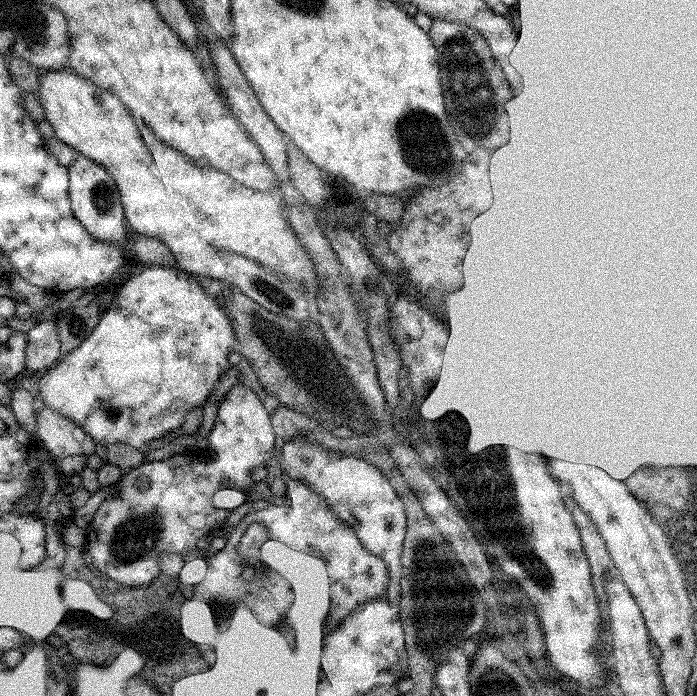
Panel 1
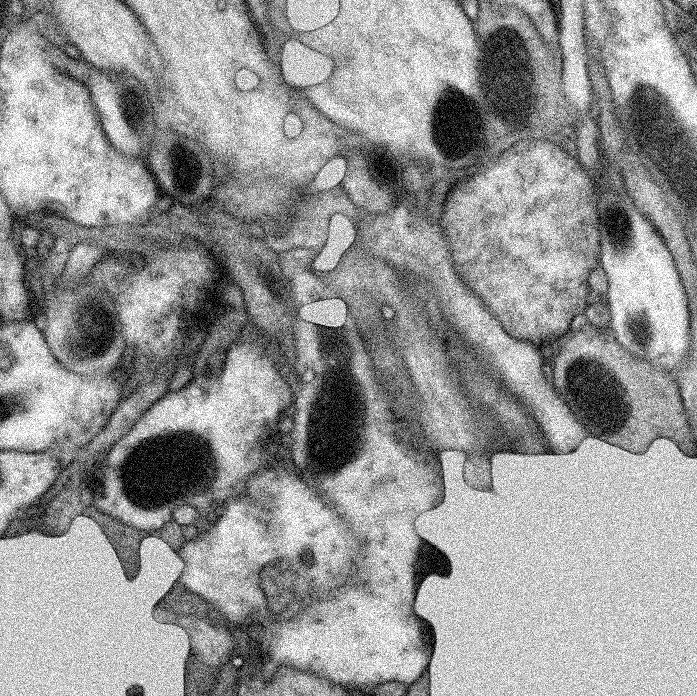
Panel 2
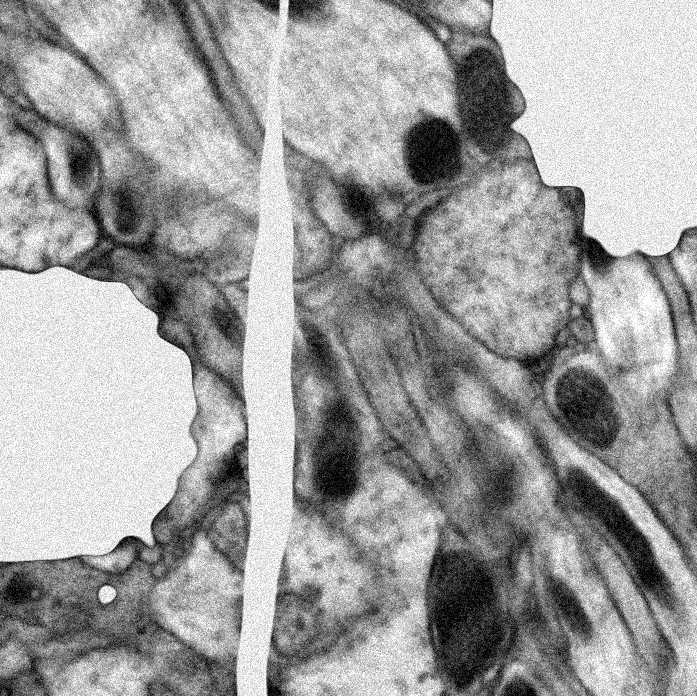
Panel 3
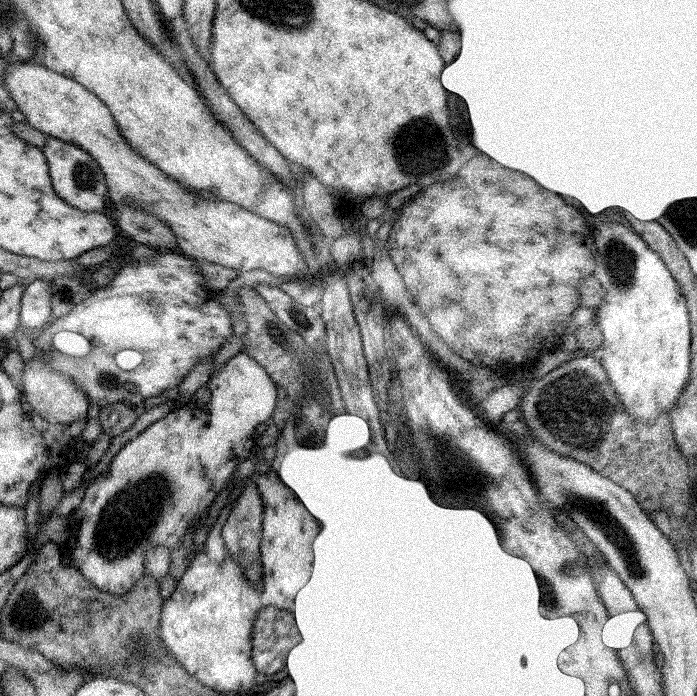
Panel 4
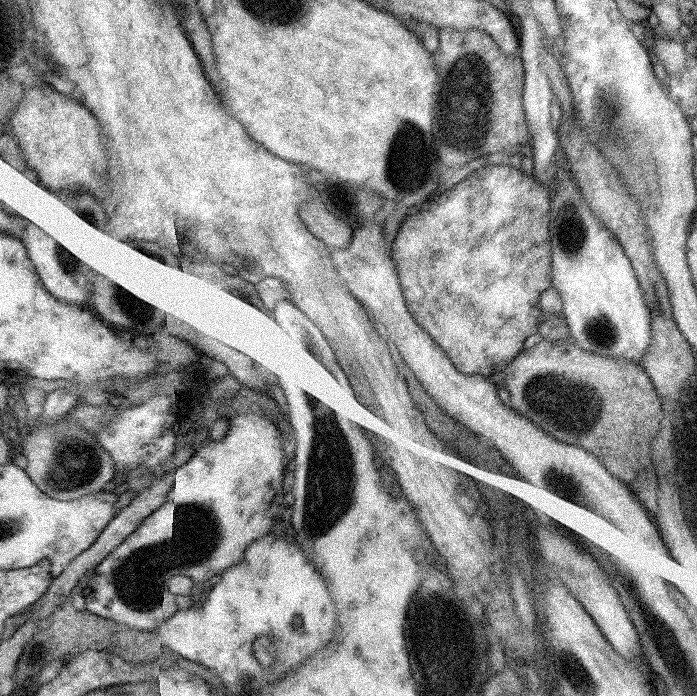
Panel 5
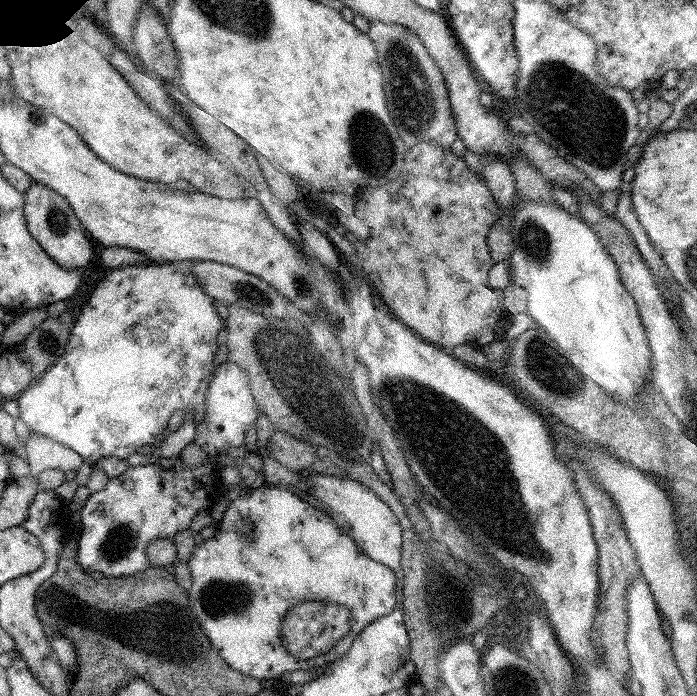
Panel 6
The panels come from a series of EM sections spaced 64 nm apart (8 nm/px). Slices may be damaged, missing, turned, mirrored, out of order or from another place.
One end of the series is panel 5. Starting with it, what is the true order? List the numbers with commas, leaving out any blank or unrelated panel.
5, 2, 3, 4, 1, 6

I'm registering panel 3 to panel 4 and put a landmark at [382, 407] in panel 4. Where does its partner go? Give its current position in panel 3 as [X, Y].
[421, 405]

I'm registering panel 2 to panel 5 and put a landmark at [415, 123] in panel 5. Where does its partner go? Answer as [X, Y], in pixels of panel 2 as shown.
[455, 86]

